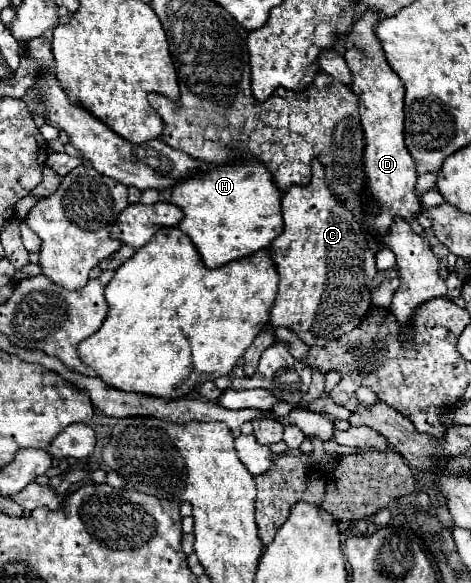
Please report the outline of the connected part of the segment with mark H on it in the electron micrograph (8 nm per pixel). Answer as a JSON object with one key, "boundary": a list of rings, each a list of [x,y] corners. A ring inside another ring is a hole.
{"boundary":[[[253,156],[209,166],[209,170],[189,172],[173,186],[171,202],[183,208],[185,216],[179,228],[193,240],[209,268],[267,248],[283,230],[281,190],[275,186],[273,176],[261,160],[257,162]]]}

